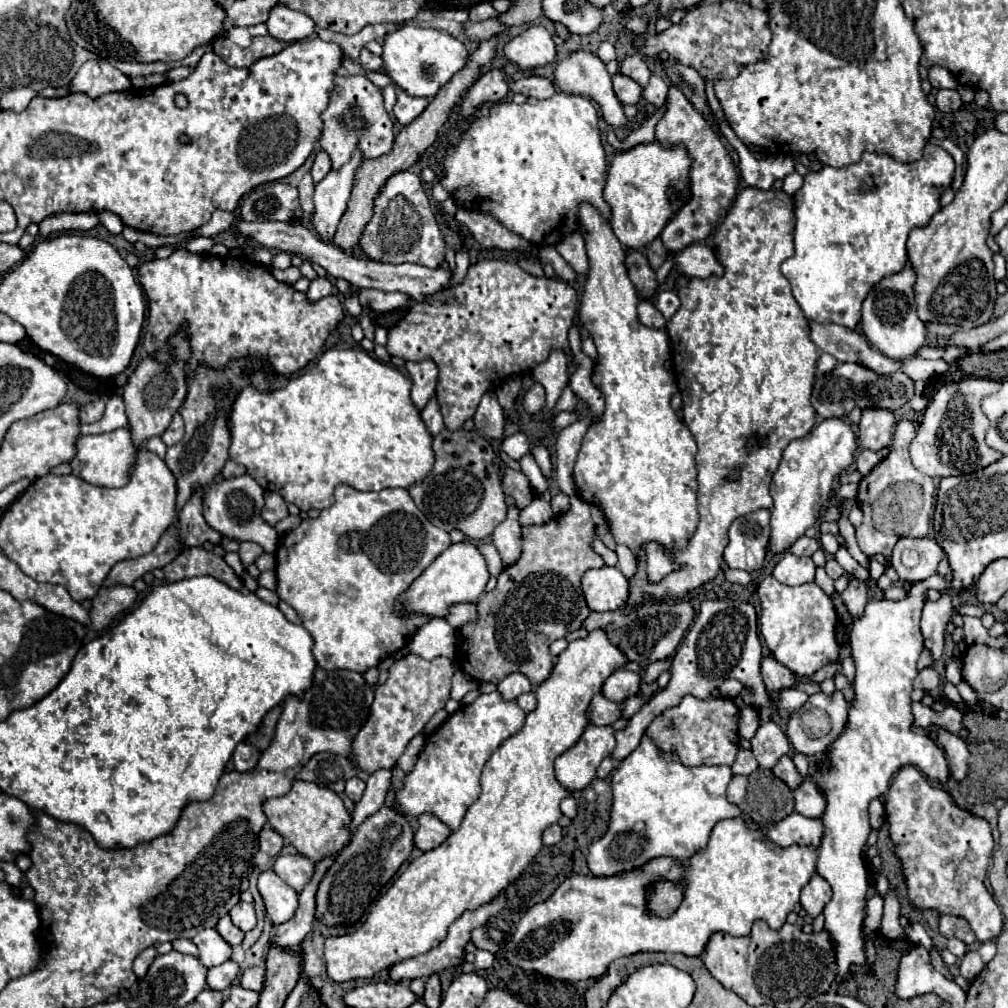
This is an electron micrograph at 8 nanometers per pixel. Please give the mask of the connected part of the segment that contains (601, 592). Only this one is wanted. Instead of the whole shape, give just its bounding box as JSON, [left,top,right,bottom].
[582,566,628,612]

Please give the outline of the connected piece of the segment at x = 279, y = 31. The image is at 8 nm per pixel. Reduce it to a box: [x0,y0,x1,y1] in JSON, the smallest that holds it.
[266,6,316,42]

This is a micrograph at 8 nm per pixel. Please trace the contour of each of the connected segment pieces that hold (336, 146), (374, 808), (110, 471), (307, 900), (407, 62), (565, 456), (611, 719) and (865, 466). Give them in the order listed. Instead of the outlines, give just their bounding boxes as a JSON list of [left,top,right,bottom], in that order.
[[320,76,396,170],[350,770,392,830],[70,428,138,488],[268,856,334,952],[382,24,468,98],[556,416,592,496],[586,696,620,726],[856,450,878,474]]

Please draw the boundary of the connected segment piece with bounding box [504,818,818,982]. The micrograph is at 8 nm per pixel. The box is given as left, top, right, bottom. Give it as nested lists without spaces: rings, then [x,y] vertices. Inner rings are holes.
[[[744,818],[720,820],[710,834],[708,846],[684,862],[678,862],[676,858],[652,858],[652,862],[646,862],[640,870],[628,870],[624,874],[570,876],[546,902],[532,906],[522,916],[504,956],[510,964],[520,966],[522,970],[534,970],[544,976],[570,982],[600,978],[600,974],[608,970],[610,962],[636,952],[678,952],[684,956],[702,956],[710,936],[716,932],[748,936],[756,920],[764,920],[772,930],[780,930],[786,916],[800,902],[800,890],[816,872],[816,858],[818,852],[814,846],[776,846],[762,832],[760,824],[748,826]],[[652,882],[676,882],[686,886],[678,910],[674,910],[668,918],[658,918],[646,908],[646,890]]]

